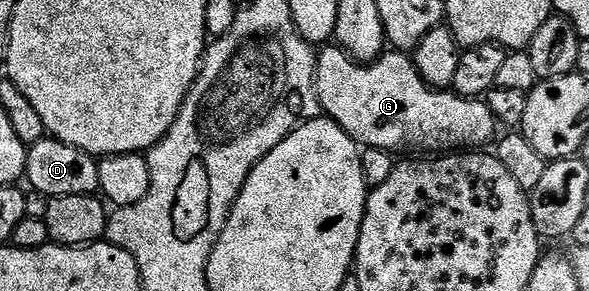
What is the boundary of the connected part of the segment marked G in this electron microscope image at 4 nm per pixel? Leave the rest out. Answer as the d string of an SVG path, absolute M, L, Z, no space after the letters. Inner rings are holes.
M340 47L322 48L317 53L317 101L321 104L322 114L339 123L339 127L343 127L358 146L385 149L394 155L449 155L454 151L481 151L489 140L492 142L498 136L498 119L484 100L429 88L412 60L401 51L386 51L377 60L362 63L354 61Z

